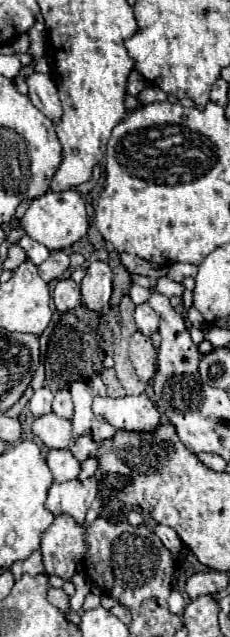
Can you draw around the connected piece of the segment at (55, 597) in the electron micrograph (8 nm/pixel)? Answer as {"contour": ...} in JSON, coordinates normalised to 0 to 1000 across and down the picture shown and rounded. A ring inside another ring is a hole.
{"contour":[[[213,923],[213,929],[204,929],[204,942],[239,951],[239,954],[257,954],[257,961],[274,964],[274,967],[291,967],[291,958],[300,958],[300,936],[265,926],[265,923]]]}

